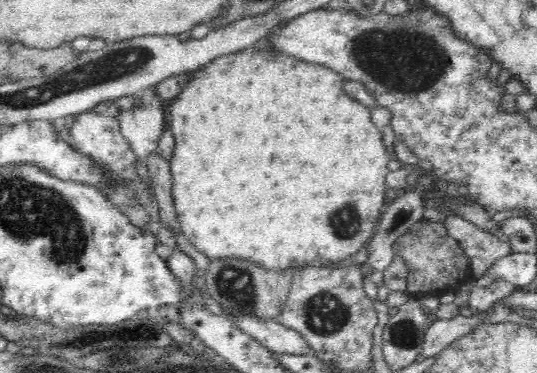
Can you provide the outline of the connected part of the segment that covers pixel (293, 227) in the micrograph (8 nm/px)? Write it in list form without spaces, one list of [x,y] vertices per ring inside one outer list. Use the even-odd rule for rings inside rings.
[[[249,46],[238,52],[222,55],[207,65],[193,81],[171,99],[168,107],[170,130],[176,143],[169,157],[171,172],[171,197],[175,219],[182,236],[210,262],[233,259],[251,263],[271,275],[283,275],[285,269],[297,267],[327,268],[355,255],[374,238],[385,205],[389,161],[394,157],[387,151],[381,138],[381,129],[371,122],[371,109],[357,102],[343,91],[345,80],[325,67],[301,62],[289,54],[269,54]]]

